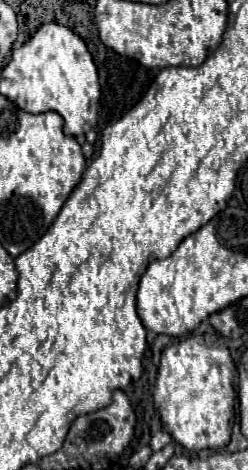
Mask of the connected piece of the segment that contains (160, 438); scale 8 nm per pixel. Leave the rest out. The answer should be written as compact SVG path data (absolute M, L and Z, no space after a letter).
M158 431L158 433L154 433L152 439L150 439L150 449L152 449L152 451L160 451L160 449L166 447L170 441L172 441L170 433L166 433L166 431Z

